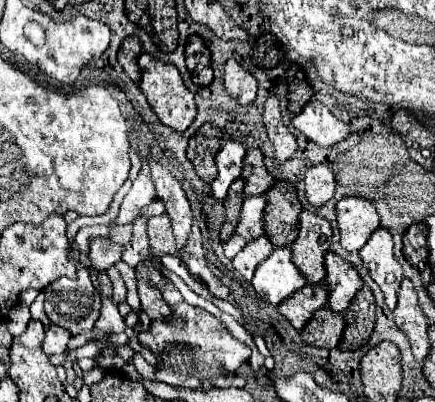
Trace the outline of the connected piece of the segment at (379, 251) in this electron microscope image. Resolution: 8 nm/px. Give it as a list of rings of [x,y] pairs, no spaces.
[[[376,229],[372,237],[366,241],[366,245],[358,251],[360,259],[366,263],[370,277],[378,283],[378,287],[384,293],[384,303],[388,309],[396,307],[396,293],[404,279],[402,267],[392,255],[392,233],[384,229]]]

